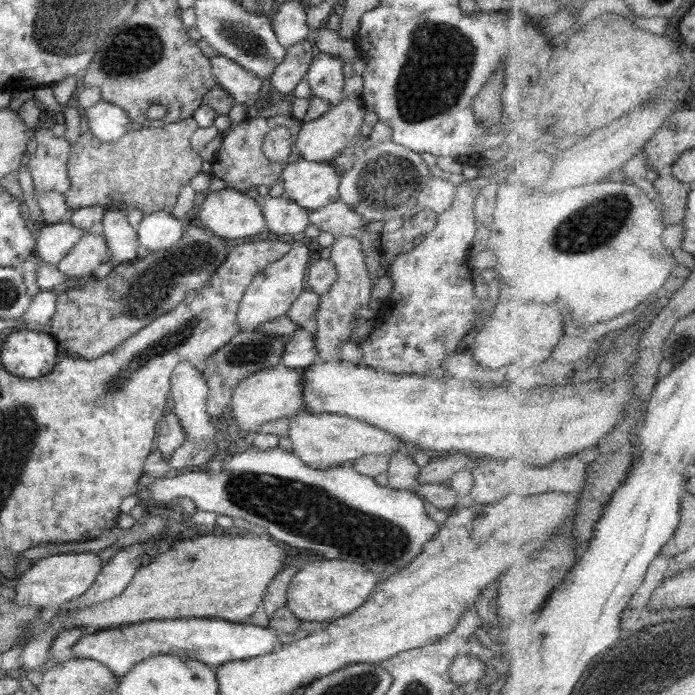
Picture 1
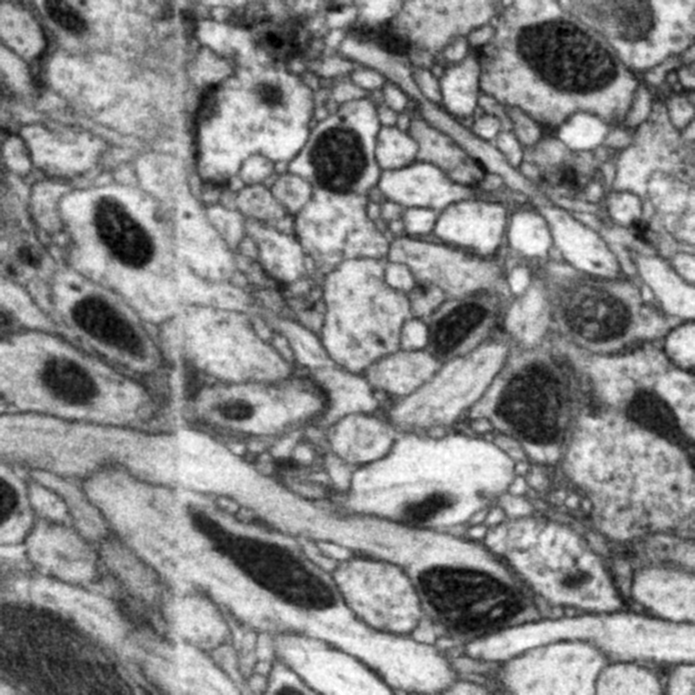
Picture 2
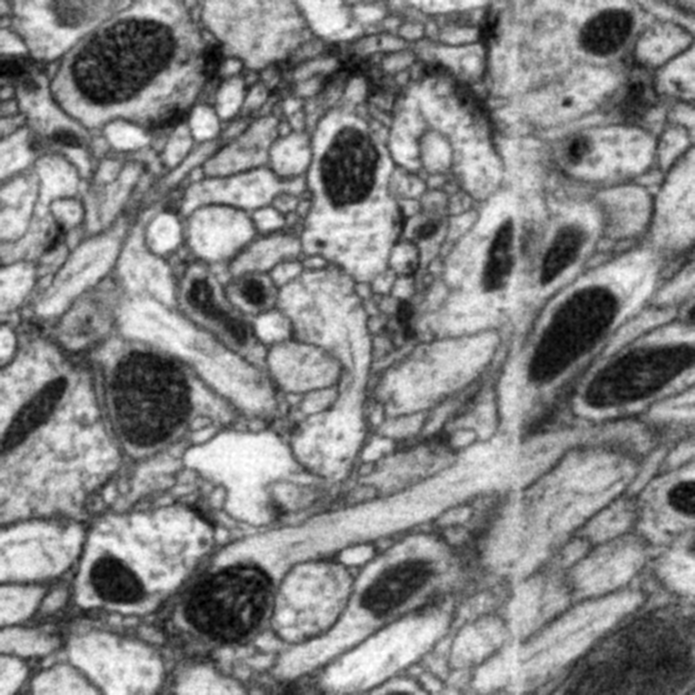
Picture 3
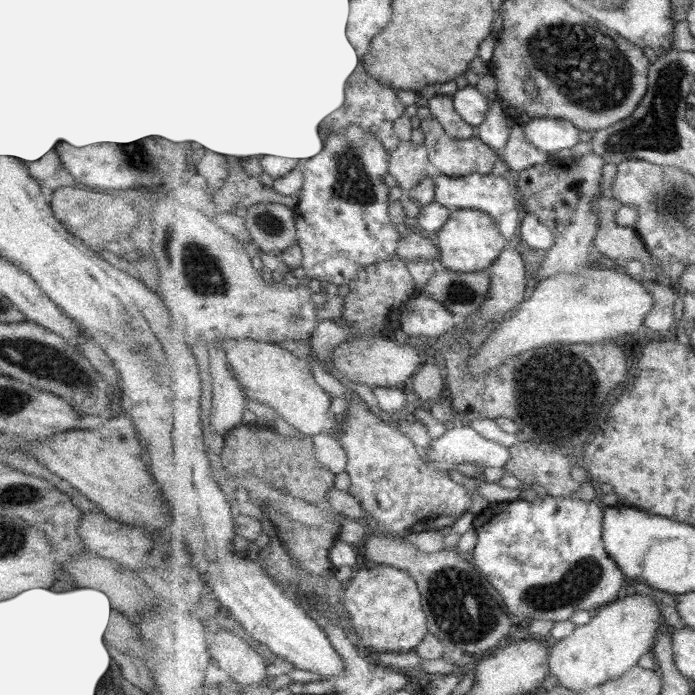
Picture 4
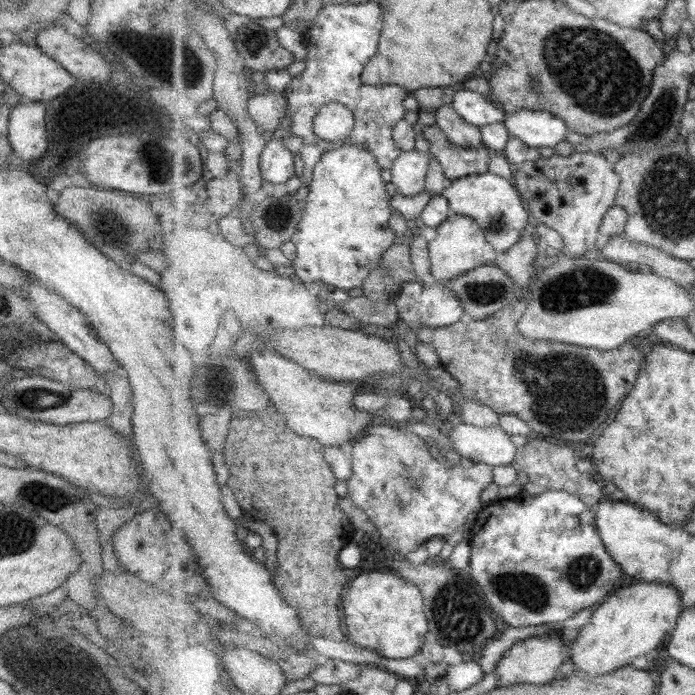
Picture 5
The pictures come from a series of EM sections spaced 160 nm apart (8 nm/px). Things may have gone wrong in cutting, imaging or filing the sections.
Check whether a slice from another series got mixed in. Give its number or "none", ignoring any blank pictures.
none

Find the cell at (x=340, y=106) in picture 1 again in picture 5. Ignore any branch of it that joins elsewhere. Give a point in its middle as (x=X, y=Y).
(x=410, y=173)

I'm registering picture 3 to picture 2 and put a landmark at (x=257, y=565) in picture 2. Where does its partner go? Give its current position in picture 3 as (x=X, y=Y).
(x=437, y=565)

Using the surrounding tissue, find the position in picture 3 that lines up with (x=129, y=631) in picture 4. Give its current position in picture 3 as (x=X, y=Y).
(x=565, y=631)

